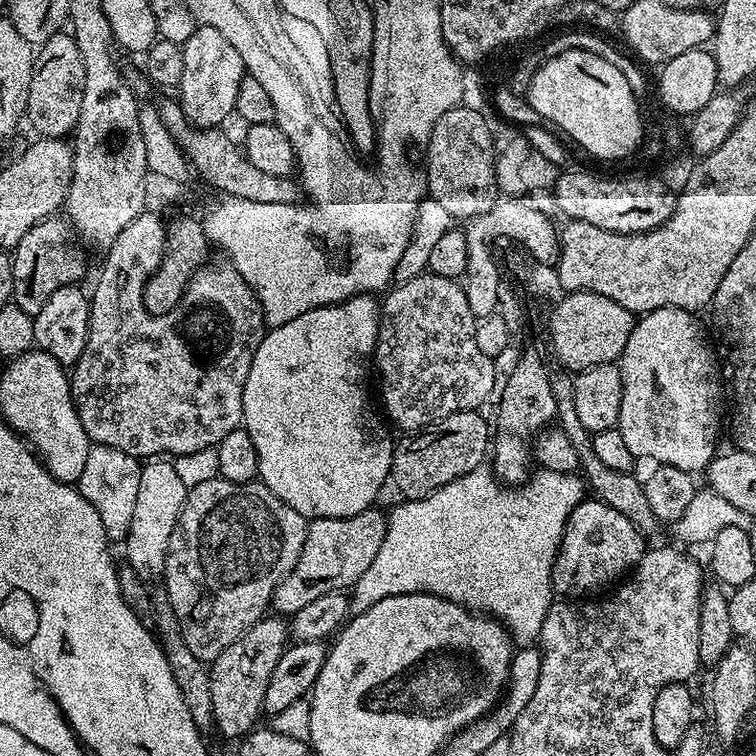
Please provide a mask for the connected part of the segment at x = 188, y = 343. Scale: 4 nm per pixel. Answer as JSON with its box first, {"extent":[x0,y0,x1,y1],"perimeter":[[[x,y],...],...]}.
{"extent":[70,261,266,458],"perimeter":[[[207,261],[191,276],[182,298],[175,304],[174,309],[164,315],[156,315],[153,321],[144,324],[144,328],[148,328],[148,344],[152,344],[152,348],[148,348],[148,344],[144,344],[144,348],[140,348],[140,352],[144,352],[144,356],[148,356],[148,360],[120,360],[120,340],[116,340],[116,308],[124,308],[124,292],[116,292],[116,296],[120,296],[120,300],[116,300],[116,304],[112,304],[112,296],[108,296],[108,288],[104,288],[104,300],[100,300],[100,292],[94,288],[91,289],[86,350],[82,350],[82,358],[78,358],[78,362],[71,365],[70,368],[73,402],[76,404],[78,418],[81,419],[81,424],[91,443],[114,446],[137,458],[179,458],[186,454],[194,454],[198,450],[215,448],[222,438],[226,438],[226,434],[230,434],[230,430],[241,427],[244,418],[242,390],[246,386],[254,354],[257,353],[257,348],[266,331],[264,309],[260,307],[255,292],[235,268],[228,266],[224,268],[220,262]]]}

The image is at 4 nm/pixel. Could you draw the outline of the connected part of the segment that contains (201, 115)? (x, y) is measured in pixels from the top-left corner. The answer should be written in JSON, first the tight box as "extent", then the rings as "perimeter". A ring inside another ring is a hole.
{"extent":[178,24,246,128],"perimeter":[[[205,24],[197,26],[182,46],[182,78],[178,85],[178,103],[185,118],[197,128],[214,128],[233,115],[238,86],[246,75],[238,50],[222,38],[219,30]]]}

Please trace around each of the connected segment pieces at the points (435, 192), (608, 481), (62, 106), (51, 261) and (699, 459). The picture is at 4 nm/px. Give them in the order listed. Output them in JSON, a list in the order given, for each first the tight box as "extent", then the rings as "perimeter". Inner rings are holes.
[{"extent":[426,106,498,221],"perimeter":[[[457,106],[446,110],[434,122],[429,134],[428,176],[426,172],[426,192],[454,218],[461,221],[472,215],[486,214],[496,205],[498,189],[493,185],[490,175],[490,126],[488,116],[476,108]]]},{"extent":[548,366,660,538],"perimeter":[[[562,366],[553,367],[548,374],[550,378],[550,390],[553,391],[554,402],[556,406],[556,422],[558,427],[563,430],[563,434],[569,439],[578,453],[581,473],[584,472],[588,482],[587,487],[597,499],[603,501],[604,504],[613,506],[614,510],[618,510],[620,514],[625,514],[630,522],[634,522],[635,526],[646,538],[651,538],[658,527],[660,521],[657,519],[650,504],[646,499],[643,483],[635,475],[629,472],[611,470],[594,452],[593,435],[586,430],[581,421],[579,421],[578,413],[575,412],[574,401],[574,380],[573,373]]]},{"extent":[27,31,86,138],"perimeter":[[[67,31],[55,32],[45,44],[39,45],[34,64],[28,87],[27,123],[29,120],[36,134],[44,138],[64,138],[75,133],[76,123],[82,114],[82,90],[86,90],[86,66],[82,66],[82,54],[78,54],[76,39]]]},{"extent":[11,215,85,316],"perimeter":[[[59,215],[49,216],[47,220],[38,222],[26,234],[22,234],[22,242],[14,250],[11,257],[13,268],[13,292],[11,303],[26,310],[28,316],[36,316],[54,290],[73,283],[72,272],[80,272],[84,268],[85,249],[77,243],[78,236],[67,219]]]},{"extent":[618,308,722,474],"perimeter":[[[659,308],[643,313],[633,326],[626,350],[622,350],[618,361],[622,374],[622,410],[618,427],[630,454],[634,458],[645,456],[648,460],[656,460],[652,462],[657,465],[669,464],[693,474],[703,473],[718,452],[720,380],[722,384],[714,348],[712,352],[696,319],[685,308]]]}]

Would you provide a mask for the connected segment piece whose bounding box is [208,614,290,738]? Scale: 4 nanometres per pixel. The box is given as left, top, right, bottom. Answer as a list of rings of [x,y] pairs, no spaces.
[[[276,614],[265,615],[250,630],[238,638],[238,642],[230,642],[216,660],[211,661],[210,699],[214,702],[214,728],[224,736],[243,738],[257,727],[264,711],[266,686],[270,682],[270,674],[274,666],[278,666],[278,658],[284,652],[290,640],[290,628]]]

